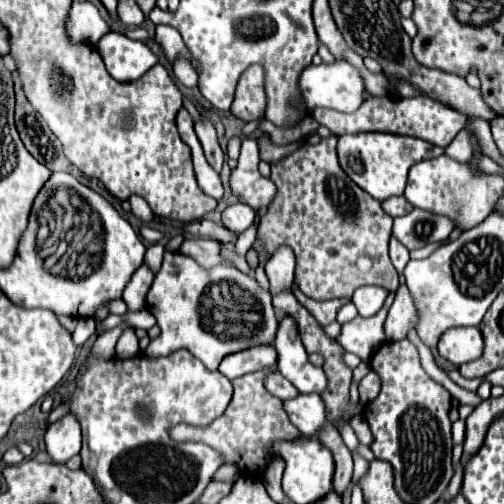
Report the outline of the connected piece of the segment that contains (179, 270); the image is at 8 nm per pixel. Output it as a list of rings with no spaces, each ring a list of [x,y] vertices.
[[[178,251],[164,253],[164,263],[146,295],[146,307],[156,317],[162,333],[150,341],[144,355],[166,357],[178,349],[188,349],[210,371],[216,371],[226,355],[250,345],[270,345],[276,335],[272,295],[254,277],[230,265],[204,269]]]

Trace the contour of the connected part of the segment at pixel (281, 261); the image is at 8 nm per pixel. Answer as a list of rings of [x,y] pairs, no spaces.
[[[280,247],[272,259],[264,265],[264,271],[270,279],[270,293],[280,293],[284,289],[292,291],[292,279],[294,279],[294,253],[290,247]]]

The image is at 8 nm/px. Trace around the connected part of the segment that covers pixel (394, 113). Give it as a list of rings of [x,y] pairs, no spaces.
[[[370,97],[366,99],[360,109],[354,113],[340,113],[340,111],[330,111],[330,109],[314,109],[312,117],[330,129],[334,135],[344,135],[344,133],[360,133],[360,131],[384,131],[384,133],[396,133],[396,135],[410,135],[424,139],[432,145],[438,147],[448,147],[452,139],[460,133],[464,127],[464,115],[456,113],[442,103],[436,103],[428,97],[406,97],[400,101],[392,101],[390,97]]]

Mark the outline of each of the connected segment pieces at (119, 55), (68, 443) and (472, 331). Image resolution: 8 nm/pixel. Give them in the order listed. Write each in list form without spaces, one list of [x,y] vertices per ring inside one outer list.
[[[106,33],[96,43],[98,53],[106,61],[106,69],[110,75],[128,75],[132,73],[132,81],[142,77],[152,65],[156,65],[156,55],[142,43],[128,39],[122,33]]]
[[[74,413],[64,415],[54,421],[46,431],[46,451],[52,457],[52,463],[66,463],[72,455],[80,451],[80,423]]]
[[[456,327],[448,329],[444,337],[440,337],[438,353],[452,365],[462,365],[480,357],[484,349],[482,333],[478,327]]]

